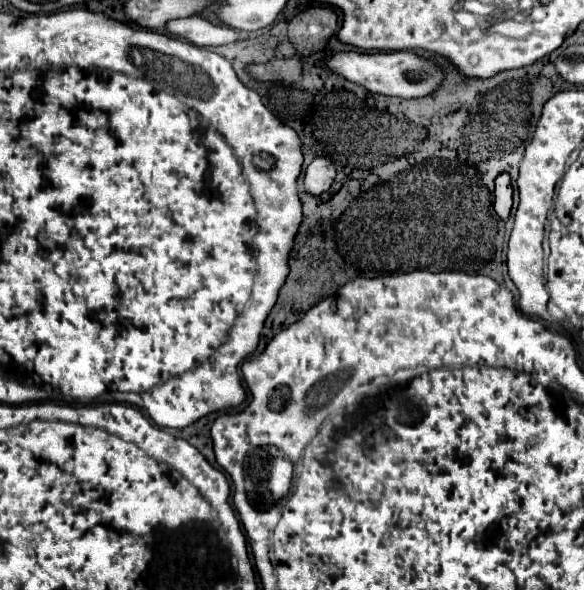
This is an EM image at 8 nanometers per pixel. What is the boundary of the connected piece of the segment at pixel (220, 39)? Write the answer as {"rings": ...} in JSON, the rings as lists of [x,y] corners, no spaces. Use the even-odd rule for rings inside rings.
{"rings":[[[201,16],[173,20],[167,24],[167,32],[177,38],[185,38],[197,46],[223,46],[223,44],[233,44],[239,38],[237,30],[213,24]]]}

